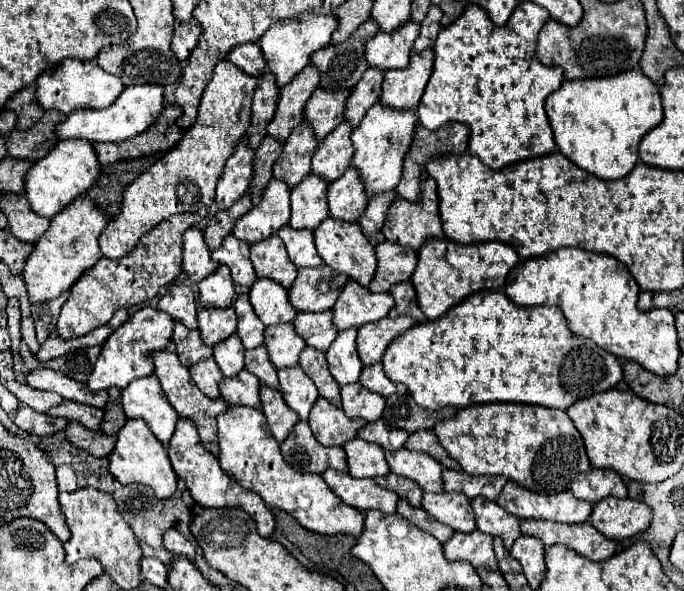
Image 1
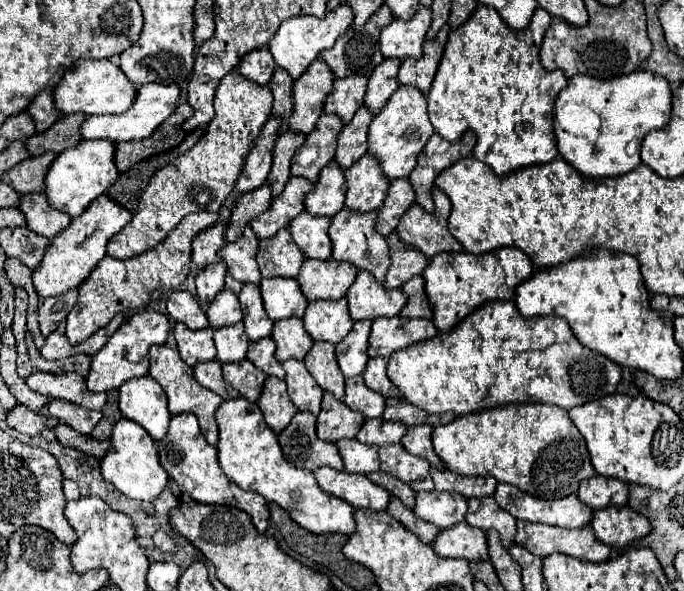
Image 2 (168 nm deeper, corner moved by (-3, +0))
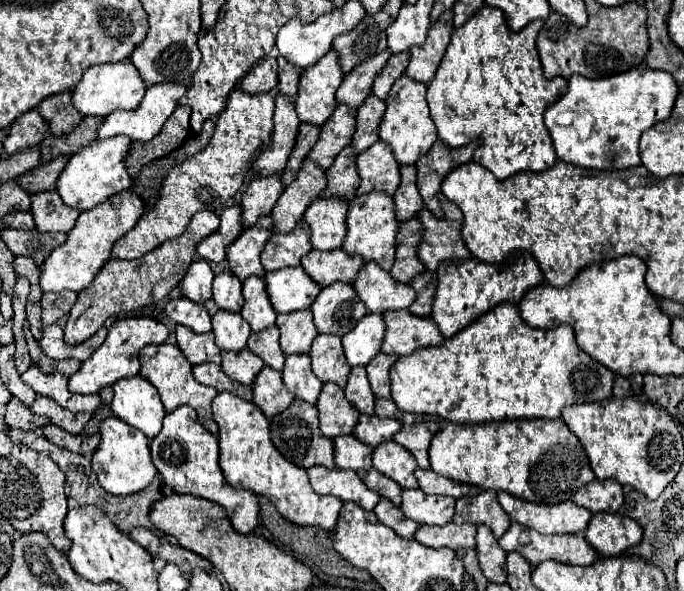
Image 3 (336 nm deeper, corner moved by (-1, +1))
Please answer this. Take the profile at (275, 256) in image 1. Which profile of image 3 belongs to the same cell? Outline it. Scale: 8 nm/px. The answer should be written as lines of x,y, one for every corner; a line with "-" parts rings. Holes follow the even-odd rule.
300,221
290,233
274,233
260,257
266,271
278,271
300,265
300,259
308,255
310,249
310,229
306,221

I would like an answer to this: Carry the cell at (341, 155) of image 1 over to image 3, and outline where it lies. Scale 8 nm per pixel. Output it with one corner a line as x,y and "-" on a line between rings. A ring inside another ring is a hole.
368,95
362,107
358,107
356,117
356,133
352,137
352,147
356,153
366,151
372,143
376,143
378,137
378,125
382,121
382,115
386,111
386,101
378,99
376,95

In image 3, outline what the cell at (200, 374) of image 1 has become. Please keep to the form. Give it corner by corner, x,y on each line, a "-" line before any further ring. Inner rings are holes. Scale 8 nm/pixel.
200,363
200,365
196,365
194,367
194,379
204,383
204,385
216,387
218,391
230,391
230,393
236,393
242,399
252,401
252,387
250,385
242,385
238,381
232,381
222,371
222,367
216,365
216,363

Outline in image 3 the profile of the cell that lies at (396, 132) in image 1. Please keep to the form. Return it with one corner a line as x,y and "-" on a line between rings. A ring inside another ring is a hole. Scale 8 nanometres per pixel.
402,75
390,89
386,97
386,113
380,123
380,139
384,139
400,165
414,165
424,153
430,151
430,147
436,143
436,127
430,119
430,109
426,103
426,85
414,79
408,79
408,75

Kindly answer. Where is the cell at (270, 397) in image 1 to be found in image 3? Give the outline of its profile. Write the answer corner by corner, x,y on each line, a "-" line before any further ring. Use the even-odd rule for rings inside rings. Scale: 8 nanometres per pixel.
262,367
262,371
254,377
252,389
254,403
266,413
268,419
284,411
294,399
294,395
282,385
280,371
274,371
272,367

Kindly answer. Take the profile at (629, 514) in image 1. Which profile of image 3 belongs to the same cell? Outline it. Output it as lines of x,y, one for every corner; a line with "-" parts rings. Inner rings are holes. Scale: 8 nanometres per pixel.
596,513
586,529
586,539
598,555
616,557
642,539
642,529
636,521
618,513

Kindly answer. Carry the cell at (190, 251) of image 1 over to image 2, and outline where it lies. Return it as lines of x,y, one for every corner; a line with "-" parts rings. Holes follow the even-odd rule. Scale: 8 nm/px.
214,224
194,236
192,262
198,268
206,268
214,262
220,262
218,250
224,246
224,230
226,230
226,224

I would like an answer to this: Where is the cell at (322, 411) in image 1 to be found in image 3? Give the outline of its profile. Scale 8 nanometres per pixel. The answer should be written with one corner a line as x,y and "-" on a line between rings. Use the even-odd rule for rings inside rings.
324,383
316,407
320,411
320,431
330,439
350,435
360,417
360,411
346,399
344,389
334,383

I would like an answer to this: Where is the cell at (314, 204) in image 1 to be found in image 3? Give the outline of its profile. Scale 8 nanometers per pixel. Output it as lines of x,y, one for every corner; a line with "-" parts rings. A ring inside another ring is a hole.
348,145
340,151
332,167
326,171
328,187
322,193
322,197
346,197
352,199
356,195
356,189
360,185
360,177
356,171
356,153

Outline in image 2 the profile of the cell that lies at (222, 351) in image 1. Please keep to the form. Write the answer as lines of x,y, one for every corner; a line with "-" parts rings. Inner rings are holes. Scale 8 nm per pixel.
242,322
236,326
224,326
222,330
214,332
214,342
218,350
218,360
222,364
242,362
248,352
248,338
244,334

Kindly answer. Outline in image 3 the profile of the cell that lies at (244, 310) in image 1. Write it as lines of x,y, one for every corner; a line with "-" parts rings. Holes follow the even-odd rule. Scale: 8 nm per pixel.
256,275
248,277
244,281
242,295
244,295
244,307
240,313
248,321
252,331
262,331
276,323
276,311
268,299
264,277

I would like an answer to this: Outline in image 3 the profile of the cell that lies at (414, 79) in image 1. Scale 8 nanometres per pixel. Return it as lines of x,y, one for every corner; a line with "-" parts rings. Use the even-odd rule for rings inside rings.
448,9
444,15
438,17
438,21
430,27
430,33
424,41
422,47
412,47
410,49
410,65
406,69
406,75
422,81
422,83
430,83
444,53
446,47
450,43
450,33
452,33
452,9

